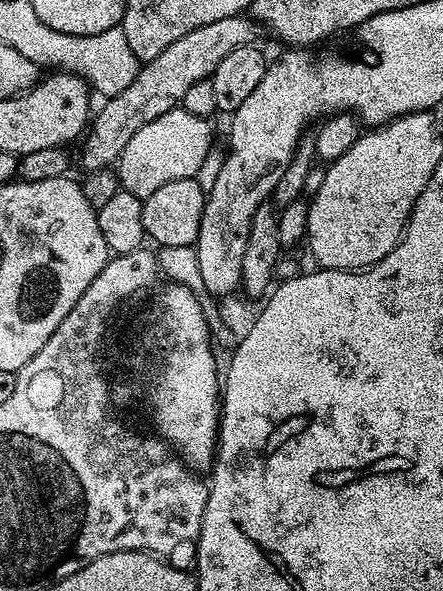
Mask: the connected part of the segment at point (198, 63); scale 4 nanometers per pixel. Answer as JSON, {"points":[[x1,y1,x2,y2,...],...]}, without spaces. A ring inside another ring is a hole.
{"points":[[228,16,180,36,180,40,168,44,168,48,164,48,160,56,141,63,136,80,132,80,132,84,128,84,124,92,116,92,105,99,99,110,97,107,85,135,86,143,82,146,83,171,93,172,113,167,124,152,128,140,132,140,132,136,136,136,136,132,140,132,144,124,152,124,152,120,164,116,164,112,179,109,184,100,184,92,188,92,192,84,214,74,224,56,236,52,236,48,255,45,259,41,257,29,259,27,255,19,249,16]]}

